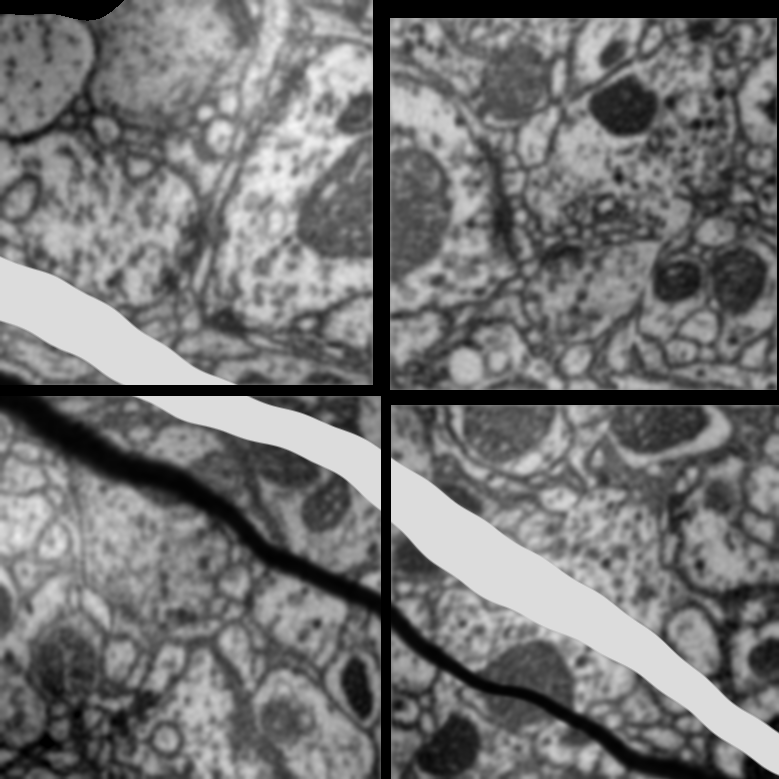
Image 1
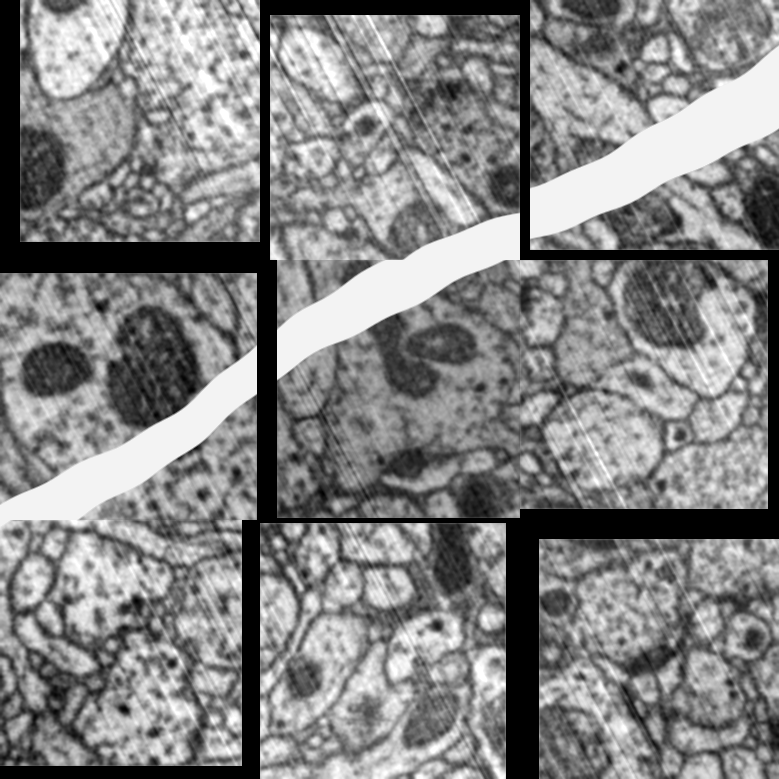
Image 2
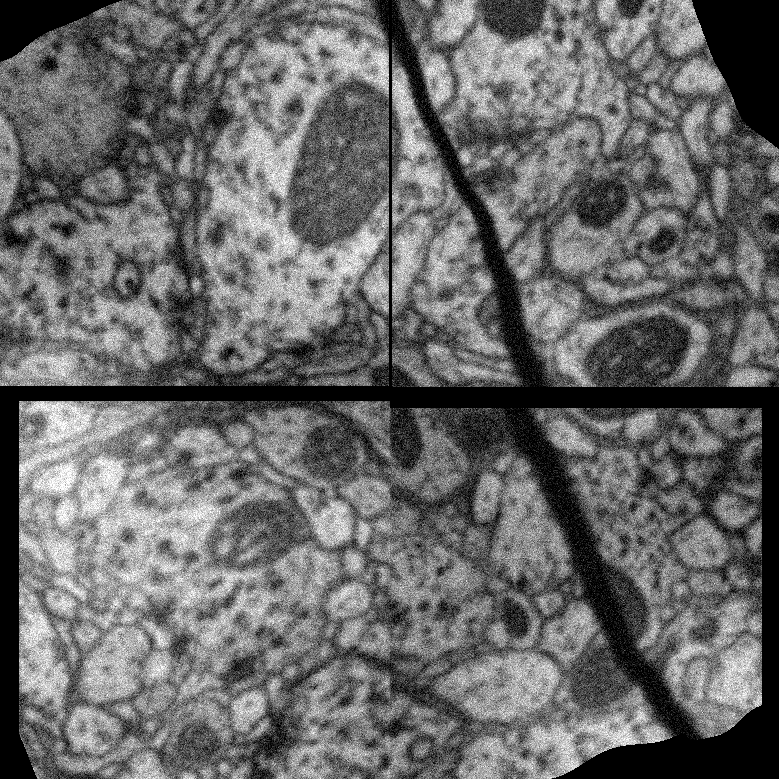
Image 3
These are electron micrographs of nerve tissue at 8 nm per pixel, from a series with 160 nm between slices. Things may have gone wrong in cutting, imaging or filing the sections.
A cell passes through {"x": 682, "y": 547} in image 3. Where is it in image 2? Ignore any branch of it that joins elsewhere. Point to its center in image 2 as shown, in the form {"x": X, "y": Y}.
{"x": 747, "y": 775}

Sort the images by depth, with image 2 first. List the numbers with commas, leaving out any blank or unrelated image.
2, 1, 3

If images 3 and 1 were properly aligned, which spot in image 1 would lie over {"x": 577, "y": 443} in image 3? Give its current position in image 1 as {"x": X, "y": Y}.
{"x": 614, "y": 471}

